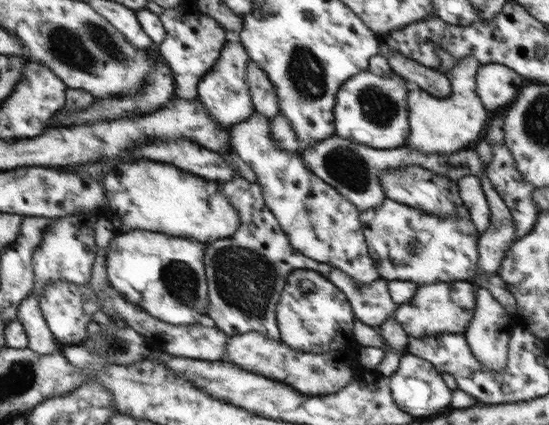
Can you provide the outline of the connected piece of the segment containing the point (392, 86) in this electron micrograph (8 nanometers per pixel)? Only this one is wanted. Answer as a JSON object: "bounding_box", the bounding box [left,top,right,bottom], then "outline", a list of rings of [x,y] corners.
{"bounding_box":[337,70,410,149],"outline":[[[369,70],[353,77],[346,87],[342,87],[342,95],[338,95],[337,136],[374,149],[404,146],[410,129],[406,103],[409,83],[396,73],[384,78]]]}

